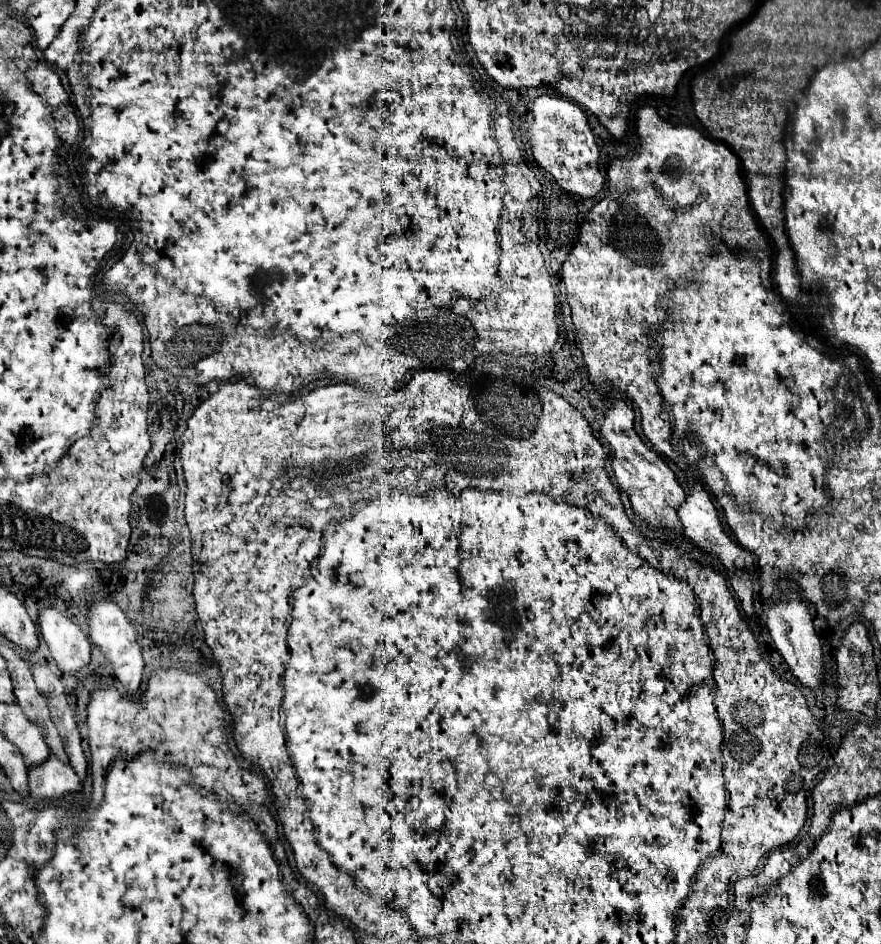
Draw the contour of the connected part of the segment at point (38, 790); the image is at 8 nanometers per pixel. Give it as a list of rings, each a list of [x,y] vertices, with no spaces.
[[[55,755],[29,769],[29,793],[35,799],[63,799],[67,793],[79,793],[81,789],[71,765],[61,763]]]

